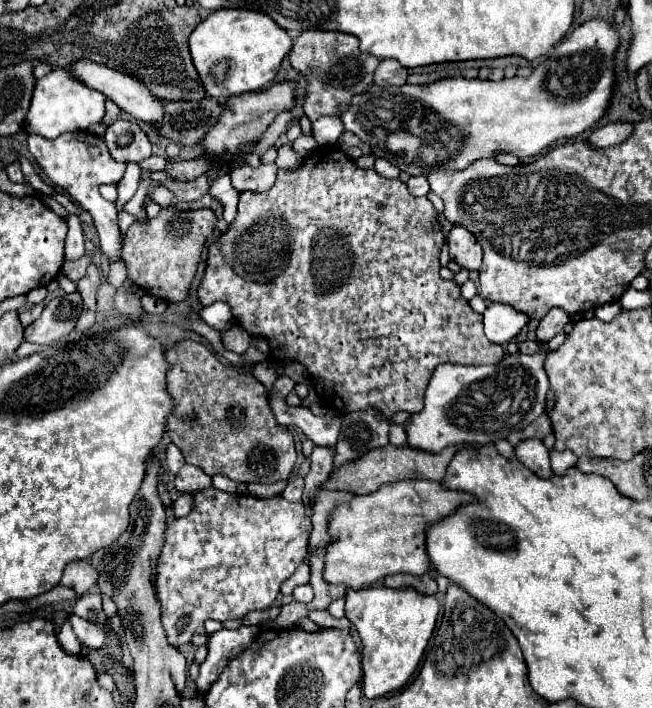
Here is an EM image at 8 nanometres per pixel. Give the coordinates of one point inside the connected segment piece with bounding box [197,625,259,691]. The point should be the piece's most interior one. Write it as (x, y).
(224, 645)

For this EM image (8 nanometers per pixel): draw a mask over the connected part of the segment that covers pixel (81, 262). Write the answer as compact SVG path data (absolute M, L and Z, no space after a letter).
M87 253L87 255L83 255L83 257L77 259L77 261L65 261L61 273L65 273L71 281L77 283L77 281L85 275L85 271L87 271L87 267L89 267L91 263L93 263L93 257Z

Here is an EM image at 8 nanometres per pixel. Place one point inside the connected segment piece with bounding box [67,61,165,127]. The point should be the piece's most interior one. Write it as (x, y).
(132, 96)

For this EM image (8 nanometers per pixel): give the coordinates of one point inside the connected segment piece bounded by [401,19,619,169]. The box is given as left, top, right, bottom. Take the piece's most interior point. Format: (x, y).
(517, 116)

